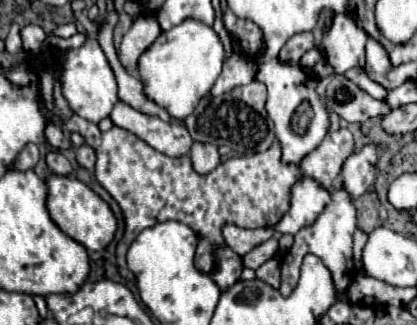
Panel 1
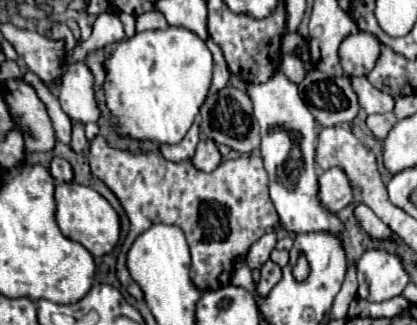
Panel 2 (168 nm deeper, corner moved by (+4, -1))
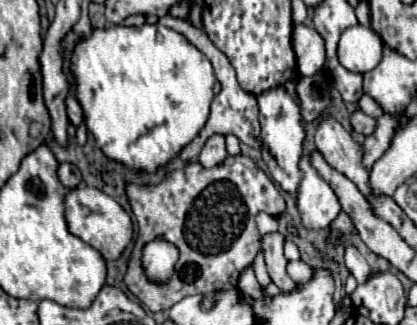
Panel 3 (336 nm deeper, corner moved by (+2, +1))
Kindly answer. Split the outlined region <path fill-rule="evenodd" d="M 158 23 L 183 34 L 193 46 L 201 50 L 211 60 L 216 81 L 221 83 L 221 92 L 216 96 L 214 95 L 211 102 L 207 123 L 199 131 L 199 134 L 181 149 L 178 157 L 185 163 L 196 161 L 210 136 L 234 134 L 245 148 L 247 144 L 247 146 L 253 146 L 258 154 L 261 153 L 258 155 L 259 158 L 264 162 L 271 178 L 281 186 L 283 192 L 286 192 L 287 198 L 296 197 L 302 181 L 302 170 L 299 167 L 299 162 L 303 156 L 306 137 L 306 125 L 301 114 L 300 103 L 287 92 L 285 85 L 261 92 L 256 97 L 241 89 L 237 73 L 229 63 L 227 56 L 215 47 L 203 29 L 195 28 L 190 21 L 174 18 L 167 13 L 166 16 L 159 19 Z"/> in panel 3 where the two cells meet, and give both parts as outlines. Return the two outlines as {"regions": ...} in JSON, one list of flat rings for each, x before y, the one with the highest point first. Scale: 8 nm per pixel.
{"regions":[[[167,13,166,16,161,17,158,23,167,28,171,28,176,32,179,32,197,47,198,50,201,50,213,65,216,81,221,83,221,92,216,96,214,95,213,100,210,105,210,113,203,126,203,129,199,131,199,134,187,146,181,149,178,157,183,160,185,163,196,161,198,159,201,149,207,142,207,139,214,134,227,135,229,133,234,134,240,140,241,144,245,146,253,146,255,151,259,151,261,146,260,140,260,123,258,119,258,104,257,99,253,94,249,94,245,90,241,89,241,84,237,80,237,73,235,72,233,66,229,63,229,60,221,50,215,47,215,44,211,42,209,36,205,33,203,29,195,28,188,20,182,20,181,18,174,18]],[[285,85,271,88,256,96,258,104,258,119,260,123,261,146,258,151,271,178,286,192,287,198,296,197,302,181,302,170,299,167,306,137,300,103,287,92]]]}

